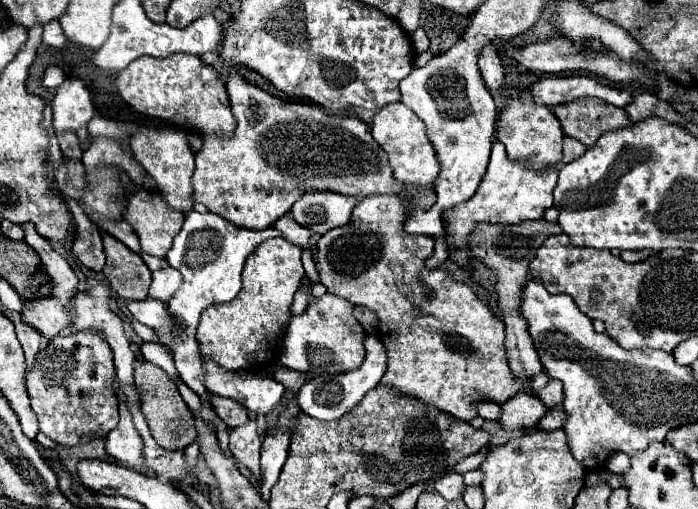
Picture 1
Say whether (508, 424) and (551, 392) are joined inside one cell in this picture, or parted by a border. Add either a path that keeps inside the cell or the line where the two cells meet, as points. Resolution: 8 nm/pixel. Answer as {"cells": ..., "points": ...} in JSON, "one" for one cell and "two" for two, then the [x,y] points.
{"cells":"two","points":[[530,391],[533,396],[536,396],[537,398],[539,398],[539,400],[542,400],[542,403],[545,403],[545,406],[548,409]]}

